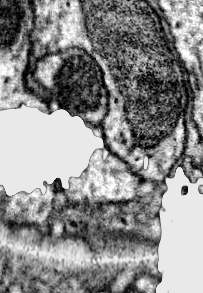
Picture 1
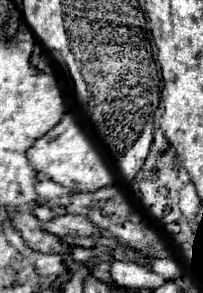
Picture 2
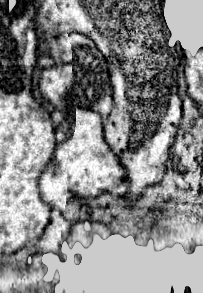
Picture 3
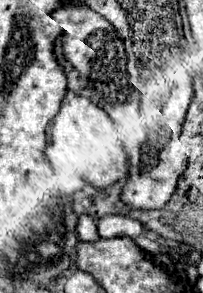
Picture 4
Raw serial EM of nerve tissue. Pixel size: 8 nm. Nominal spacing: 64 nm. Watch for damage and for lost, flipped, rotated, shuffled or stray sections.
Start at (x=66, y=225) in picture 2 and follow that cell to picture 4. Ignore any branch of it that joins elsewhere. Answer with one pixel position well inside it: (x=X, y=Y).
(x=110, y=227)

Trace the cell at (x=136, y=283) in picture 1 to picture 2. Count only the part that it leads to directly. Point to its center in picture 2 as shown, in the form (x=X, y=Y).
(x=127, y=274)

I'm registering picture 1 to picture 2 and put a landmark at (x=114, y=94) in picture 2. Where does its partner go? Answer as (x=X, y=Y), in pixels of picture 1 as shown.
(x=141, y=88)

